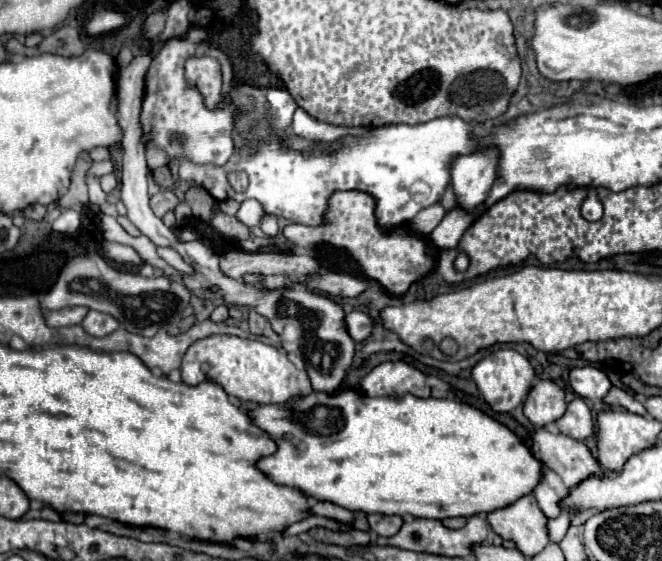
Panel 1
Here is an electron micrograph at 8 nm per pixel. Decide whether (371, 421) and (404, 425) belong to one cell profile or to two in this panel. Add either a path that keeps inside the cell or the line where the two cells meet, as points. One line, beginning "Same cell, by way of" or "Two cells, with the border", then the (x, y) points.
Same cell, by way of (386, 421)

